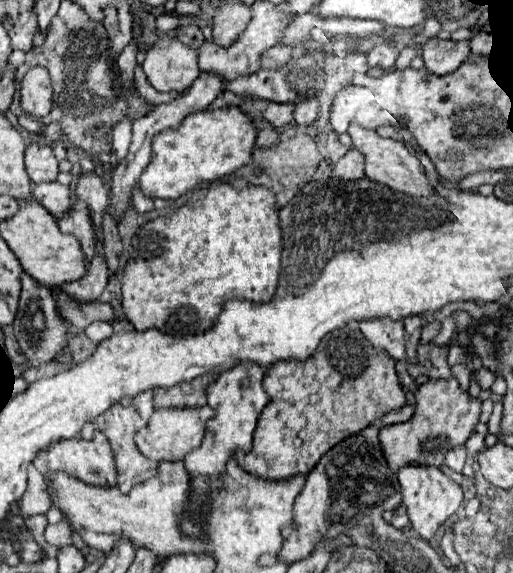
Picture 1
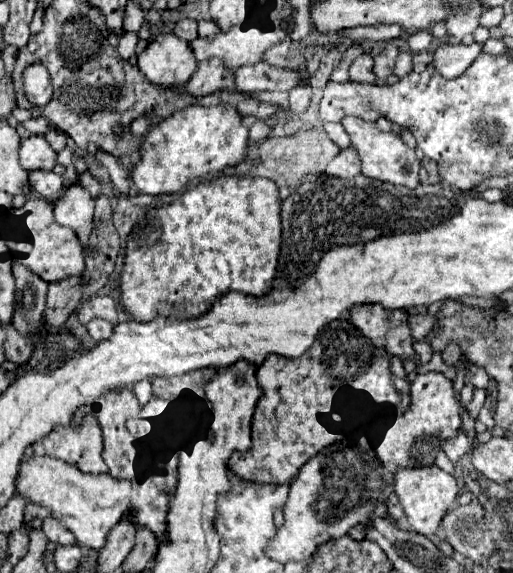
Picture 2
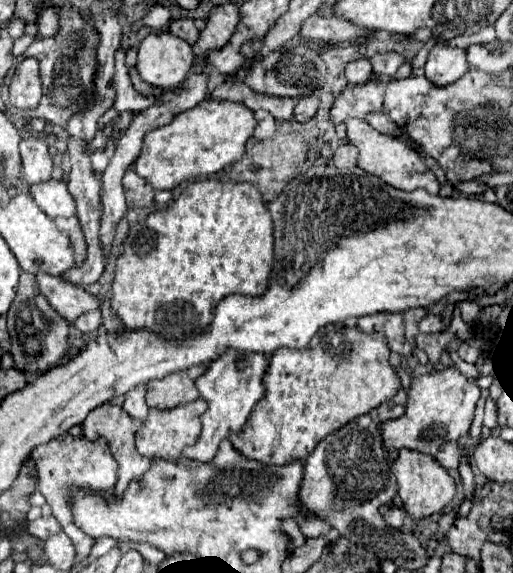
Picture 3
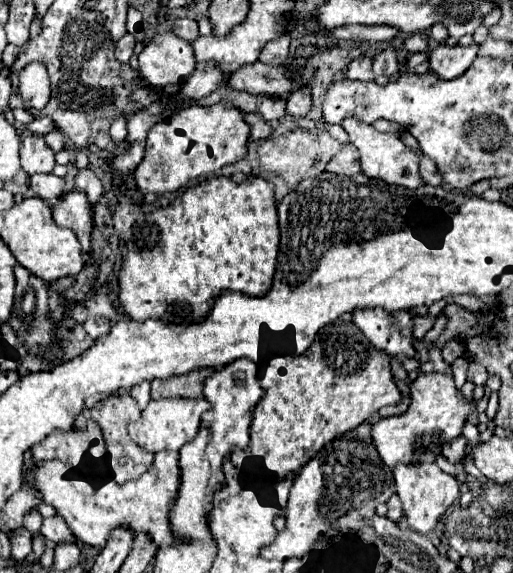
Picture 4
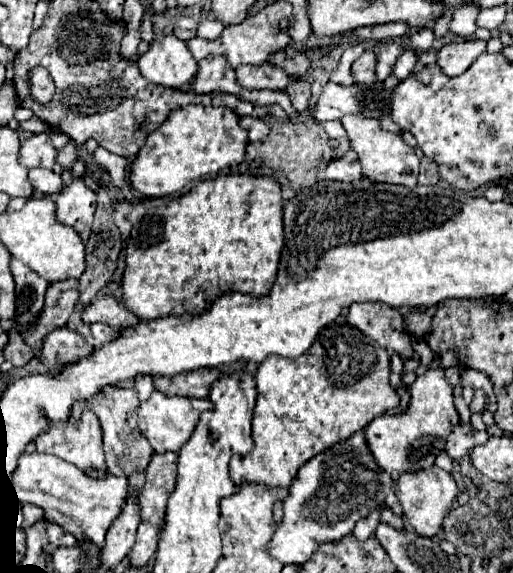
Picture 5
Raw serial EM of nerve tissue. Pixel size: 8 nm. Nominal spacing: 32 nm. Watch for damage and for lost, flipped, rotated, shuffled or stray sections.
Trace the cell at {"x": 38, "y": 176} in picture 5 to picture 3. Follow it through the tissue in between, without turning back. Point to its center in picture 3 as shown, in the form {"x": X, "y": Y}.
{"x": 53, "y": 198}

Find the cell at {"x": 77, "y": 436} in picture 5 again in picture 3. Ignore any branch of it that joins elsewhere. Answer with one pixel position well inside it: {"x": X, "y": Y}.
{"x": 69, "y": 464}

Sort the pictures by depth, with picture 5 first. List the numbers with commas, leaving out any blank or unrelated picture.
5, 2, 4, 1, 3

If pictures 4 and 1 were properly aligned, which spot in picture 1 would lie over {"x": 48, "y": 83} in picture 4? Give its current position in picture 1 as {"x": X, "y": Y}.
{"x": 53, "y": 90}

